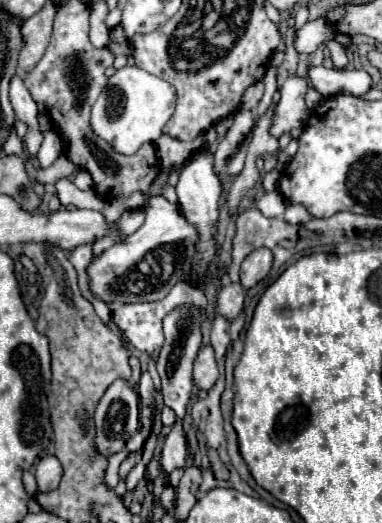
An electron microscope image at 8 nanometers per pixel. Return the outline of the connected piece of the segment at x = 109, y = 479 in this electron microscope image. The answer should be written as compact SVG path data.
M120 452L120 454L116 454L116 456L112 456L112 458L108 460L108 468L106 468L106 472L104 472L102 484L104 484L106 488L110 488L110 490L118 486L118 466L120 466L122 458L124 458L124 452Z

